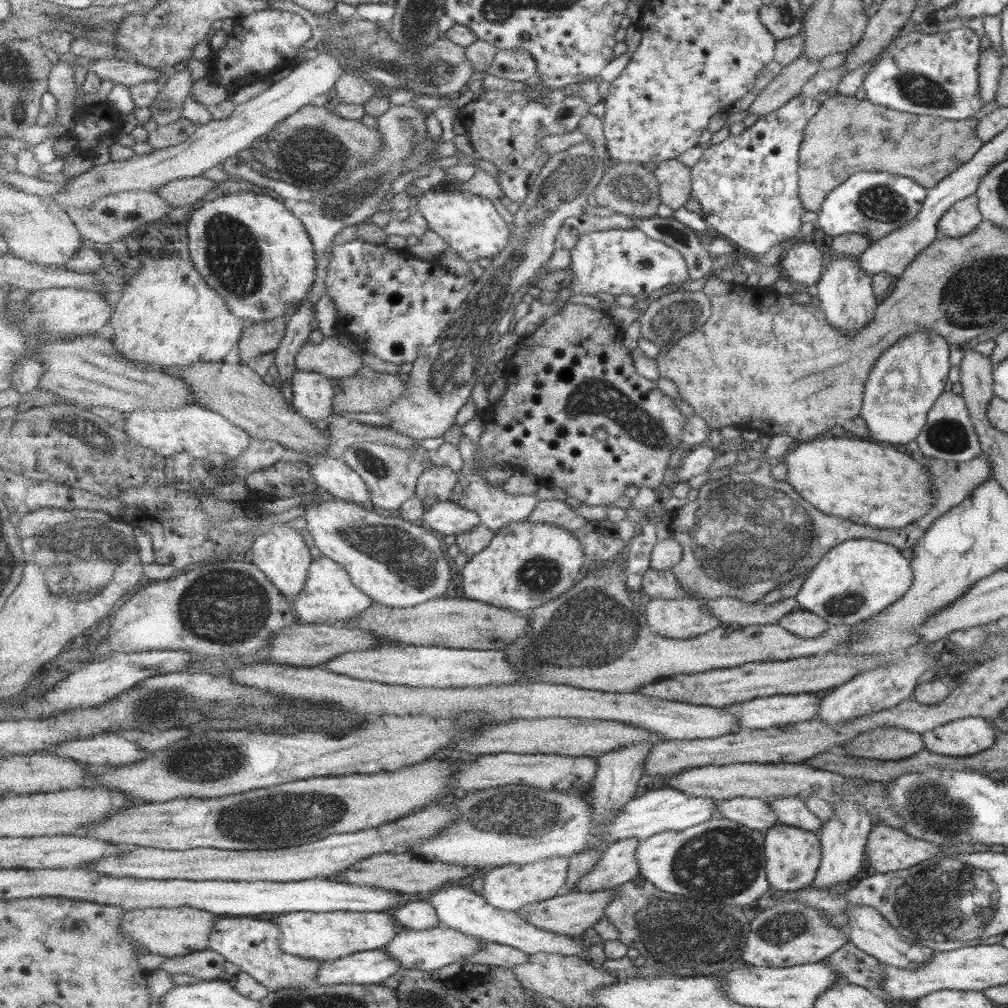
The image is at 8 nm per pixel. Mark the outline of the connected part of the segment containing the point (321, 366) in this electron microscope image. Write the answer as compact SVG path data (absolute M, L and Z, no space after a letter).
M338 334L318 344L304 344L296 357L297 369L320 372L332 378L356 376L366 367L357 346Z

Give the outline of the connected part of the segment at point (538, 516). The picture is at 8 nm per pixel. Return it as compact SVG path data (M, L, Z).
M563 495L552 500L540 500L530 519L531 522L547 522L556 526L563 526L570 531L582 528L590 522L578 514L576 510L573 510Z

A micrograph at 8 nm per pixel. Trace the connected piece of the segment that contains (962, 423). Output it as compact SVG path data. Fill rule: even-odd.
M943 392L934 407L928 411L926 426L921 428L915 438L920 452L932 459L964 463L982 455L982 449L977 434L975 433L964 398L952 392Z

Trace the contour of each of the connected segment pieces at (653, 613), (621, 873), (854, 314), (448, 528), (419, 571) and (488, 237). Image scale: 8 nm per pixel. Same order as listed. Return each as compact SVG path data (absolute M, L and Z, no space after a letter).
M653 599L645 609L655 633L679 639L704 635L722 626L702 601Z
M640 838L620 840L602 849L603 857L600 863L578 883L577 890L582 892L596 892L610 890L641 876L638 849L642 847Z
M832 251L832 261L824 268L819 281L814 284L813 292L820 299L820 307L826 315L826 321L834 329L854 337L862 326L874 319L878 298L872 291L872 279L858 264L857 257Z
M453 499L435 503L425 514L424 522L443 536L457 537L472 532L483 520L477 512Z
M334 500L324 501L320 504L313 504L311 501L306 504L305 517L308 521L308 526L313 538L315 539L315 546L318 547L325 556L329 556L340 564L344 565L351 574L353 581L364 591L370 593L374 597L375 602L381 605L394 607L394 608L414 608L418 607L429 600L444 597L448 592L448 588L452 586L452 564L450 560L446 560L444 554L444 562L442 562L442 540L438 536L434 536L432 531L428 532L424 526L416 526L416 523L404 520L399 514L394 514L390 517L378 514L374 509L367 510L358 503L351 503L350 501Z
M443 190L437 195L428 192L417 209L428 220L428 226L443 236L465 261L494 259L509 247L513 226L502 218L491 198L460 190Z

